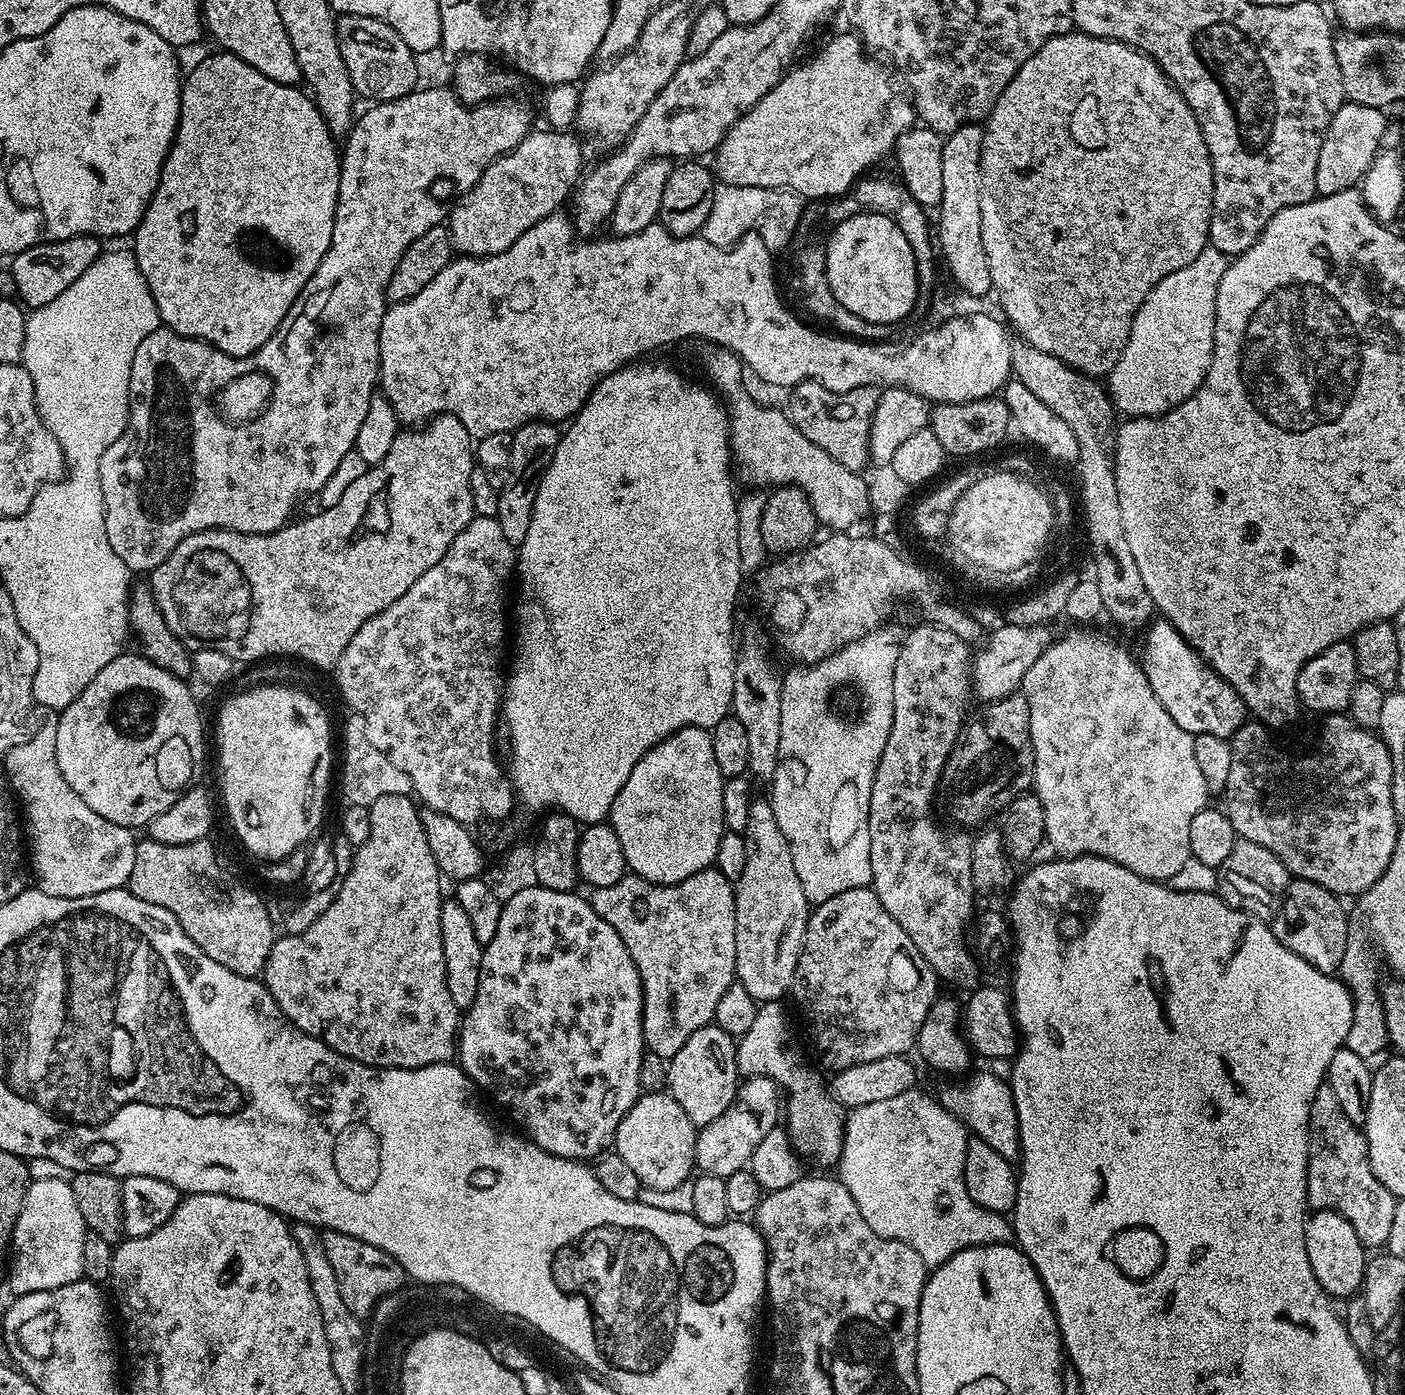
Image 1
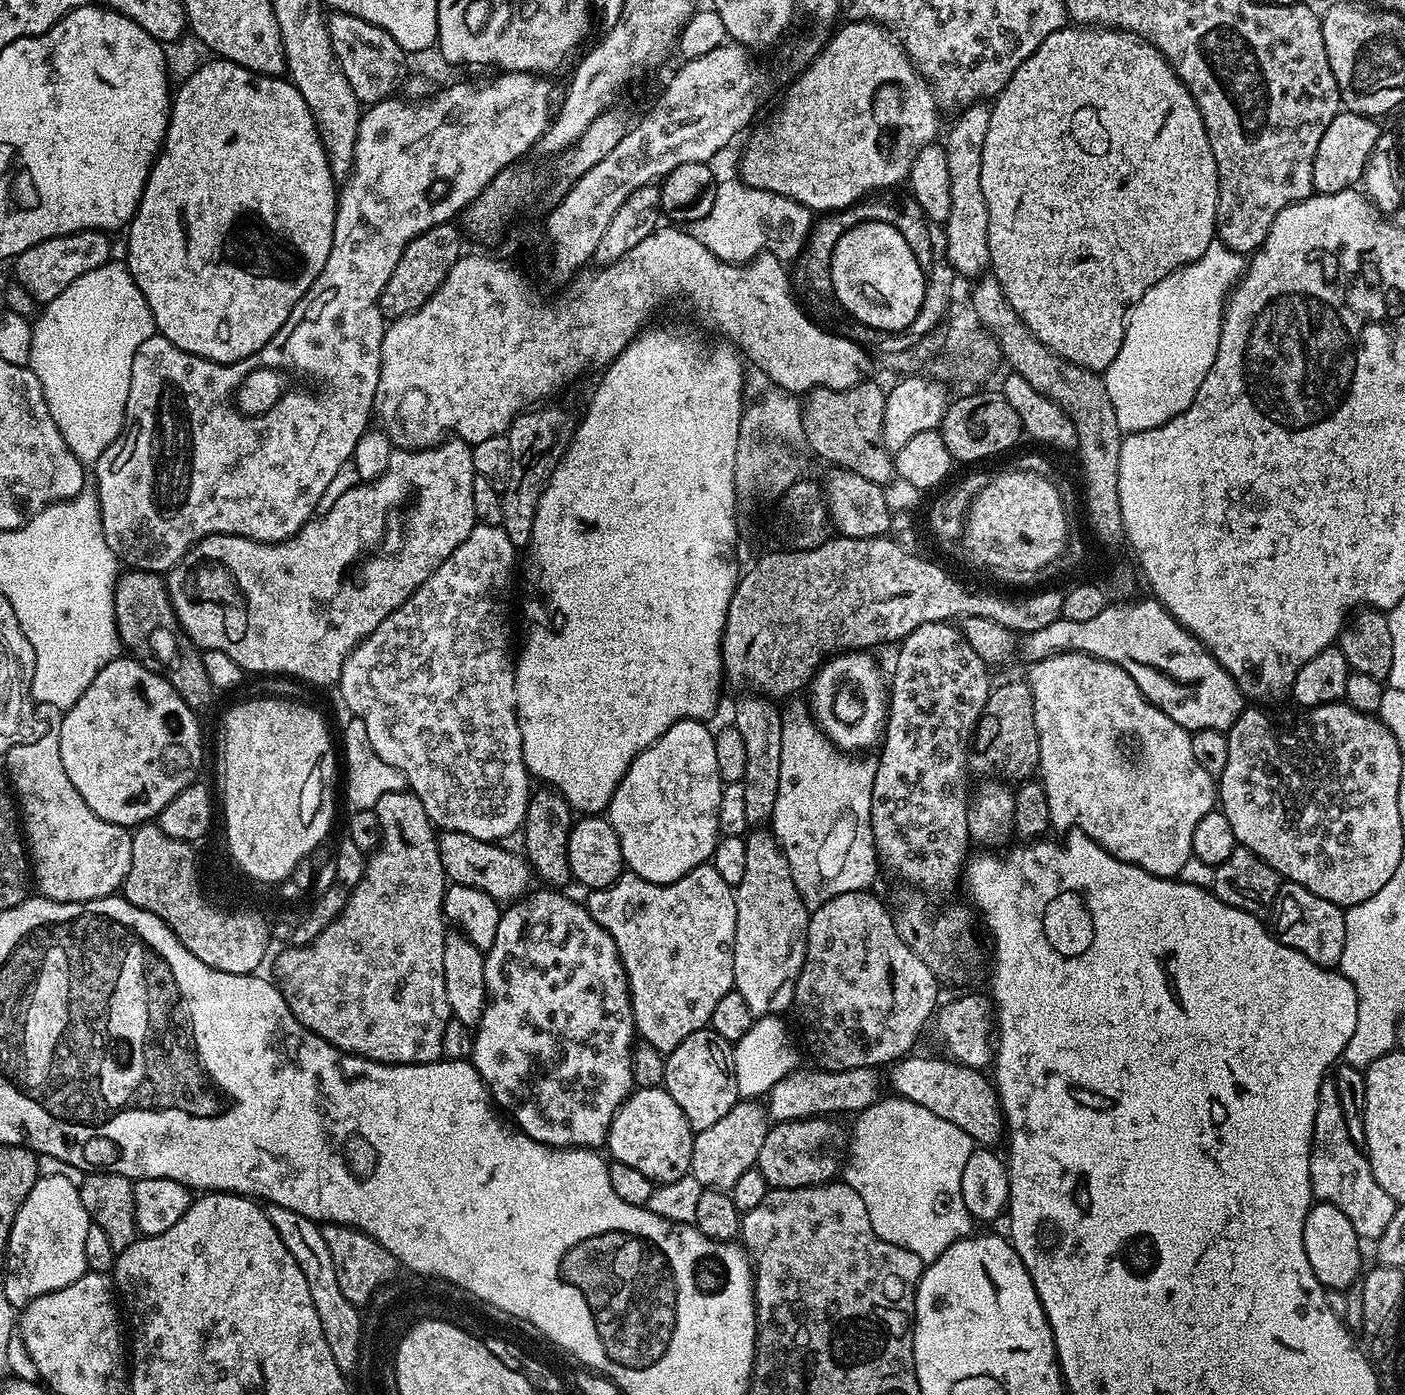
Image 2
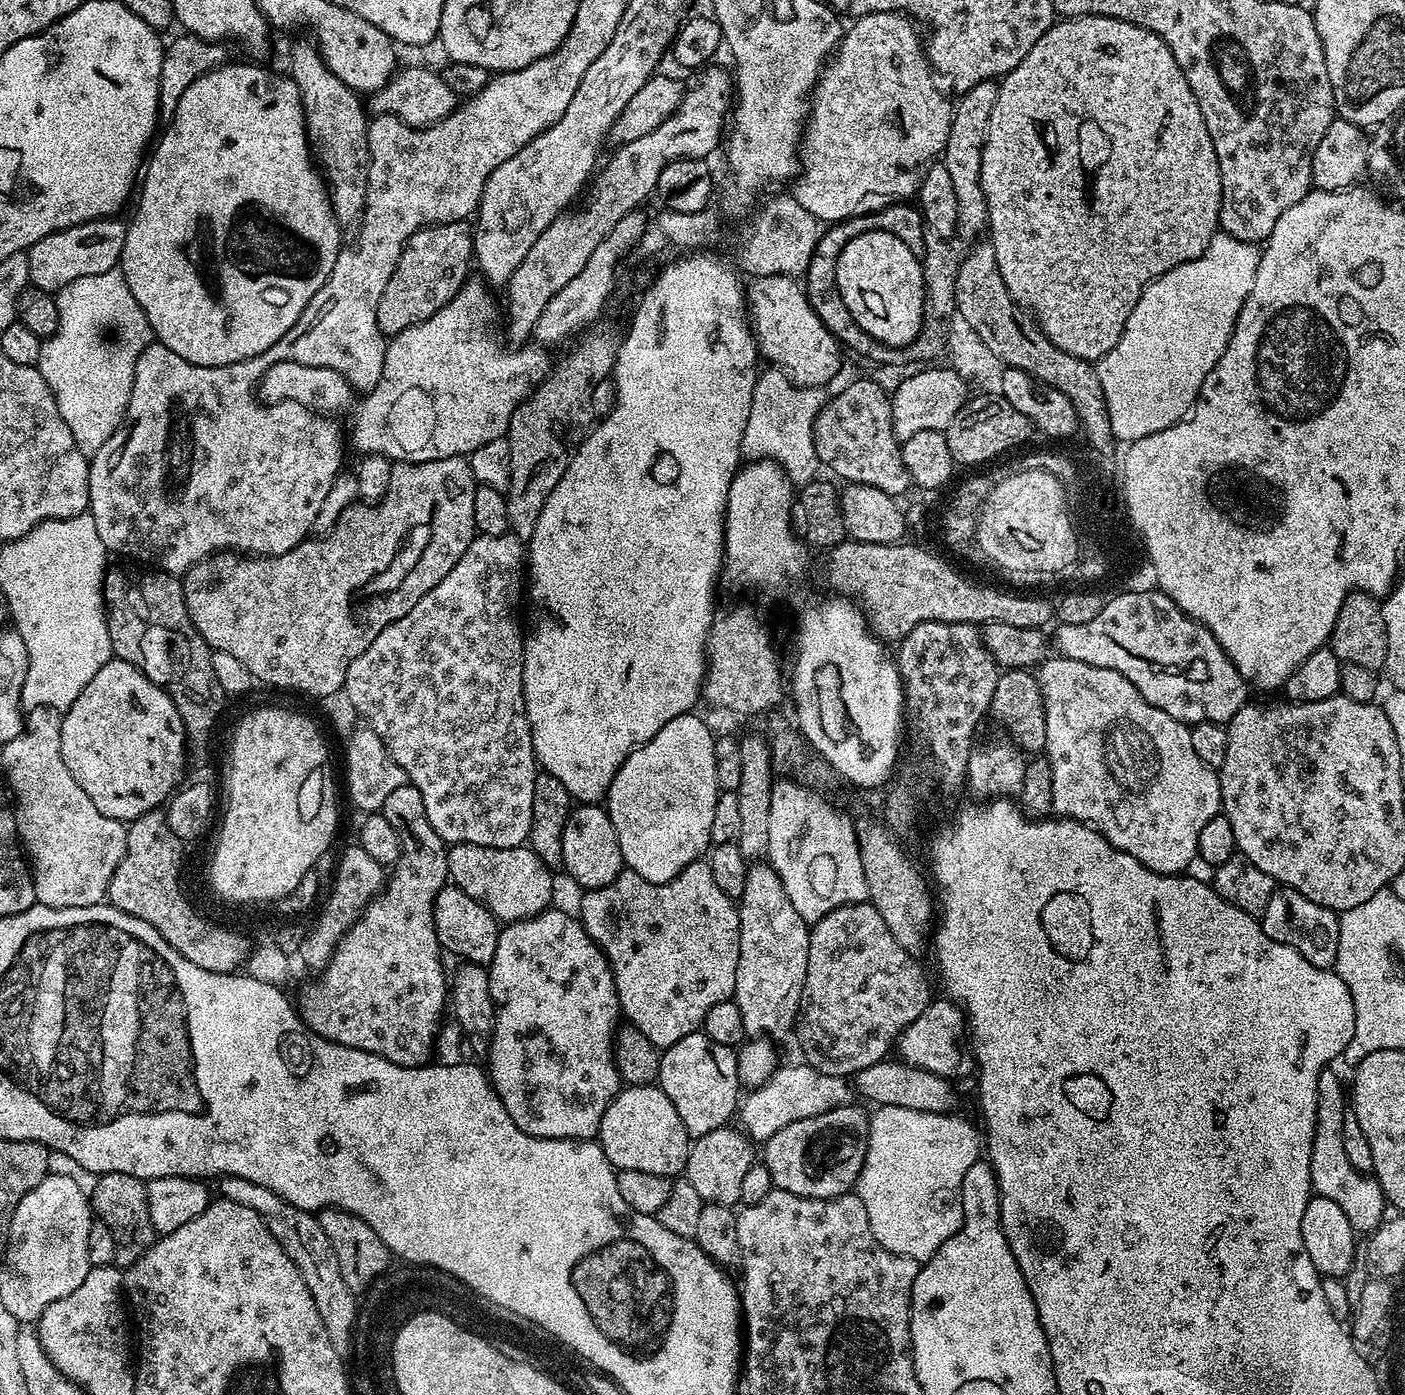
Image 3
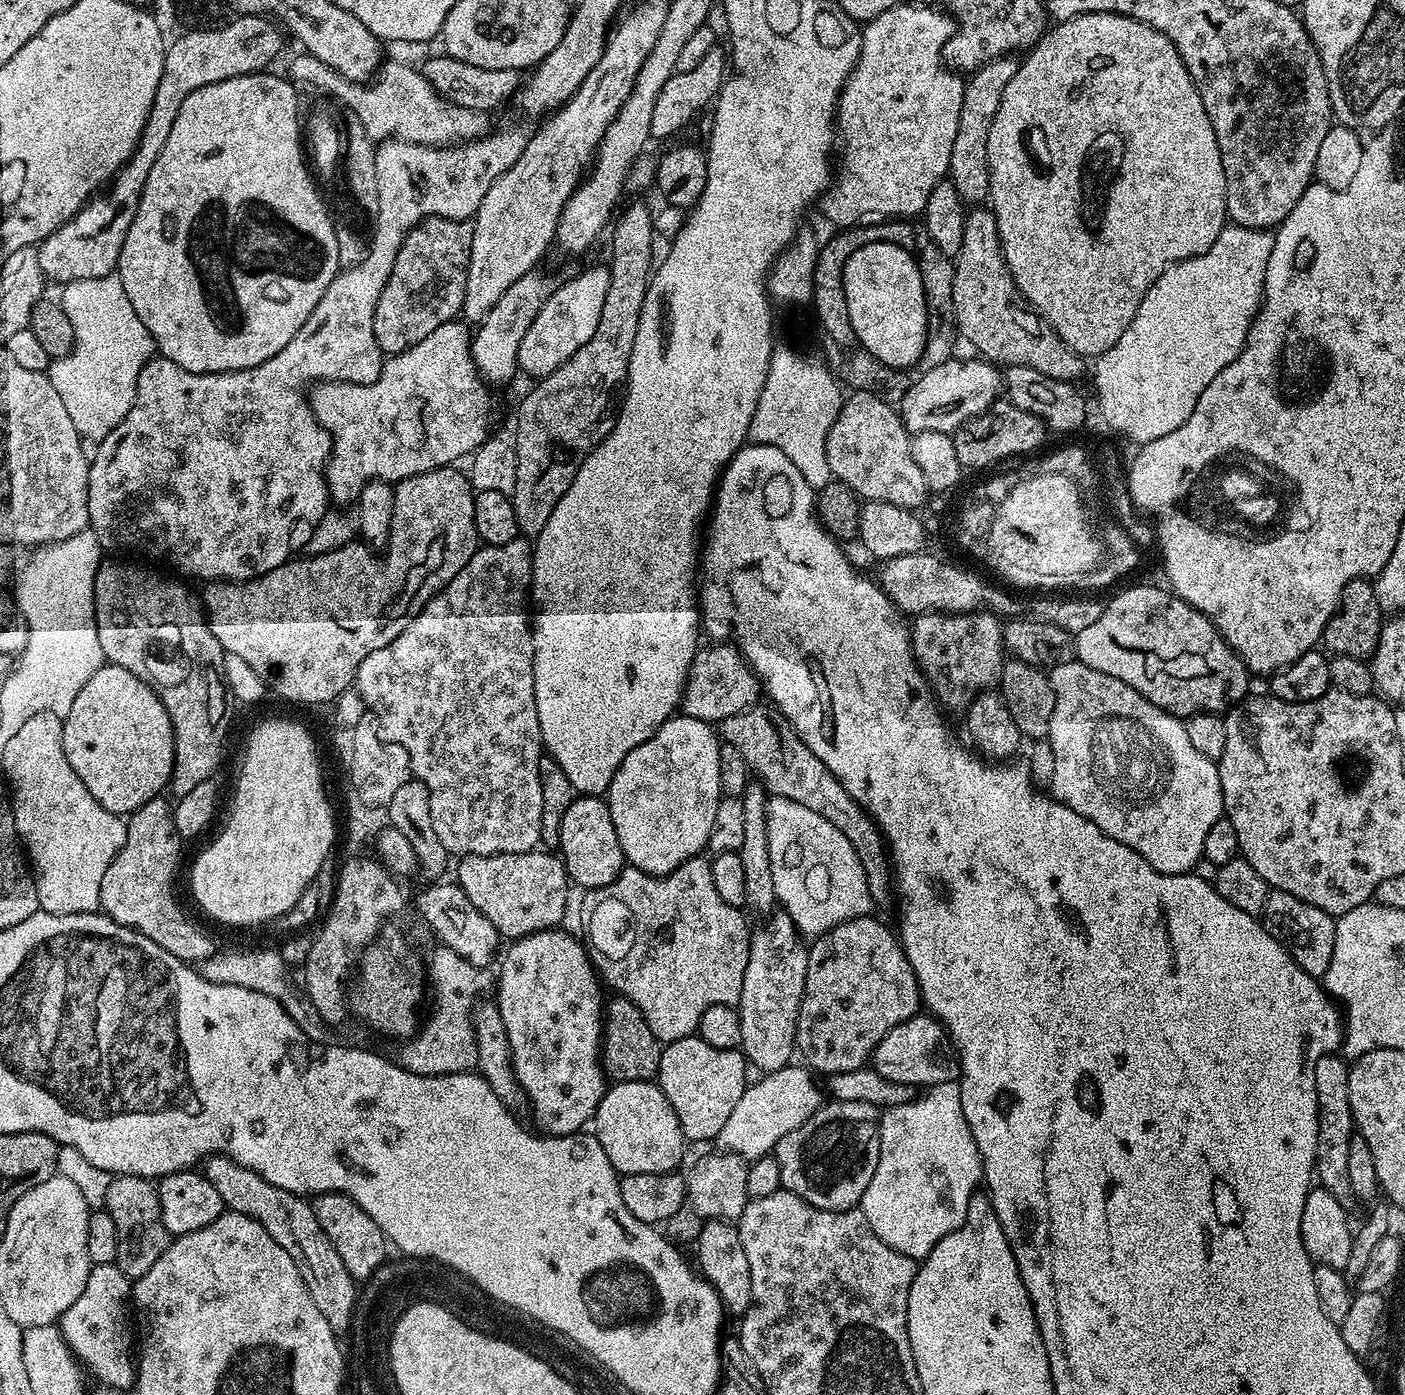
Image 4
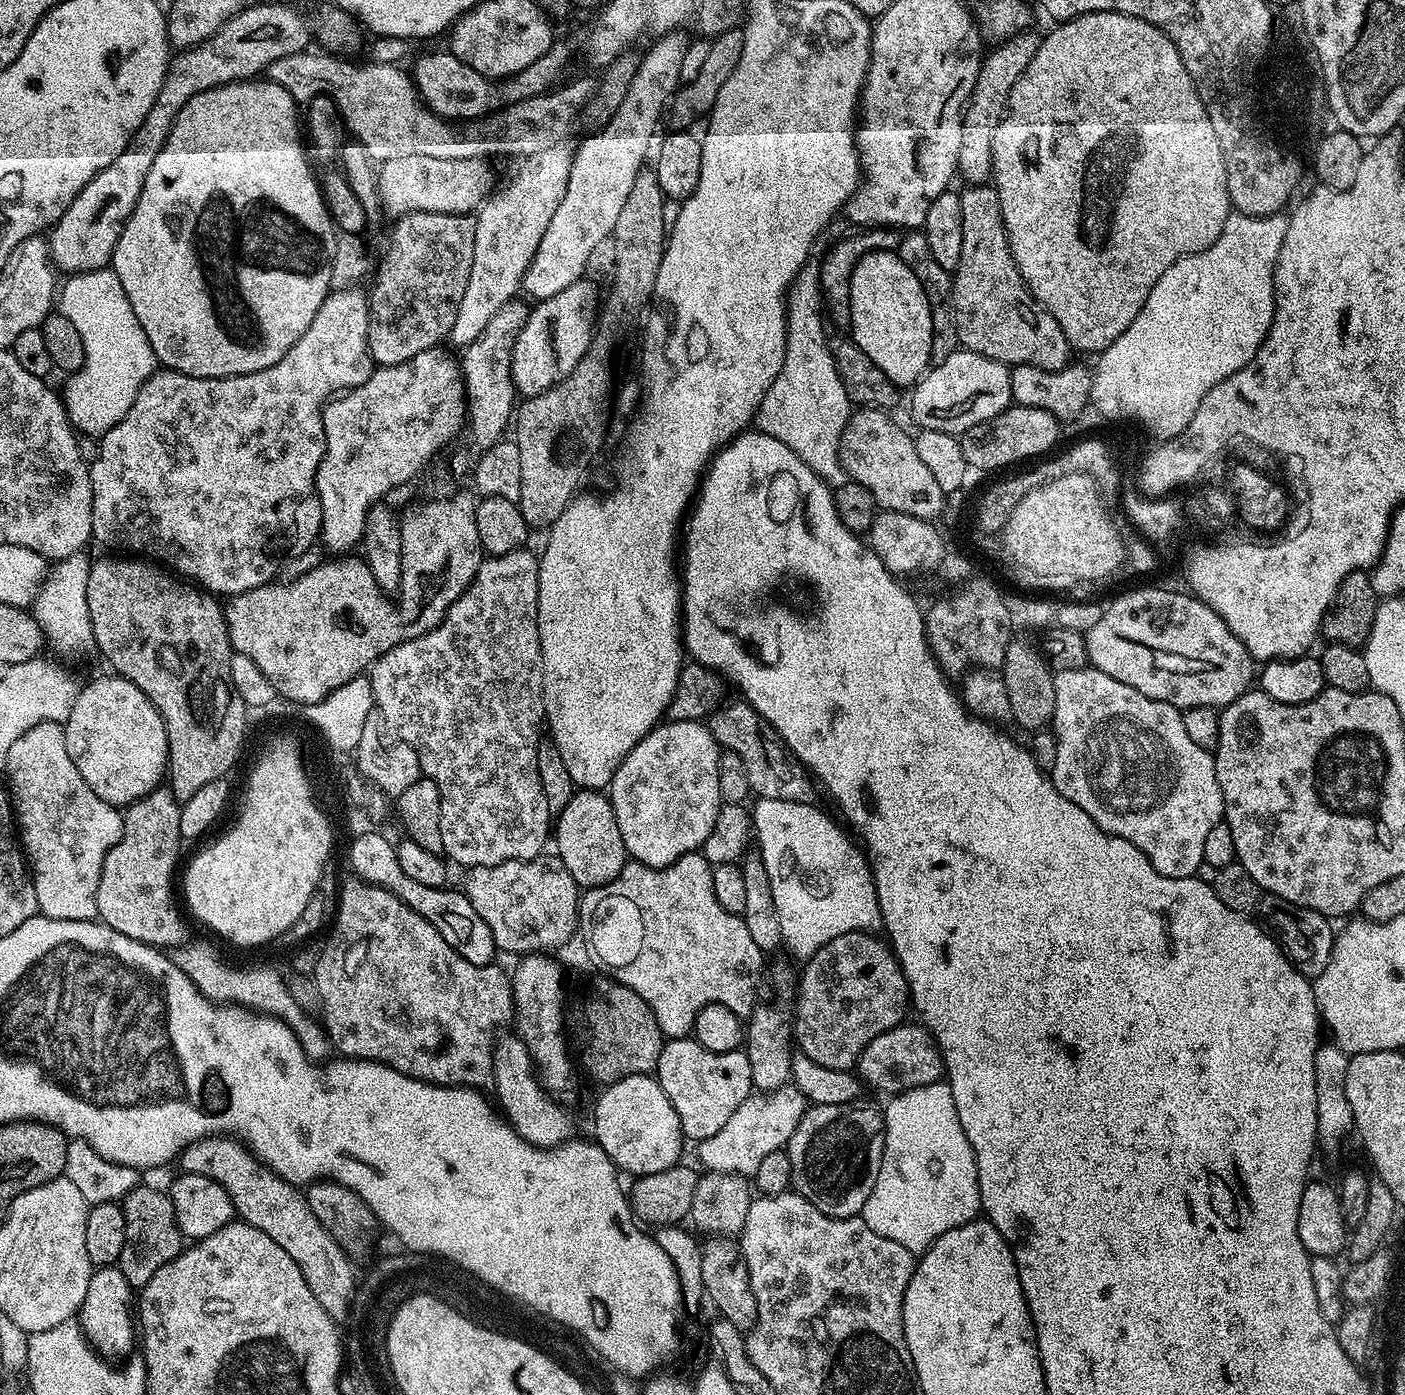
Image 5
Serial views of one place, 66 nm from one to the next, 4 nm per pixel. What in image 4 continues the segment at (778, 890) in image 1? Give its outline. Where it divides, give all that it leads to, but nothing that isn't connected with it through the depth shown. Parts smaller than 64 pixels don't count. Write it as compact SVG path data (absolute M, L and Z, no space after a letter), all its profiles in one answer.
M776 910L767 920L768 924L751 933L752 945L738 1005L742 1022L740 1048L747 1063L753 1069L761 1068L759 1071L764 1074L777 1072L793 1063L796 1019L804 997L808 969L808 948L790 917L782 910Z

